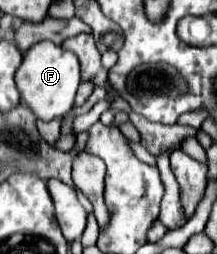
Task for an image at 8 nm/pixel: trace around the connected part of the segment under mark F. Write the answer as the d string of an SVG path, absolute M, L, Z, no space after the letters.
M40 42L24 52L22 64L16 72L16 86L22 102L36 114L36 118L50 122L52 118L62 118L74 104L74 96L80 84L80 66L74 52L56 46L54 42Z

